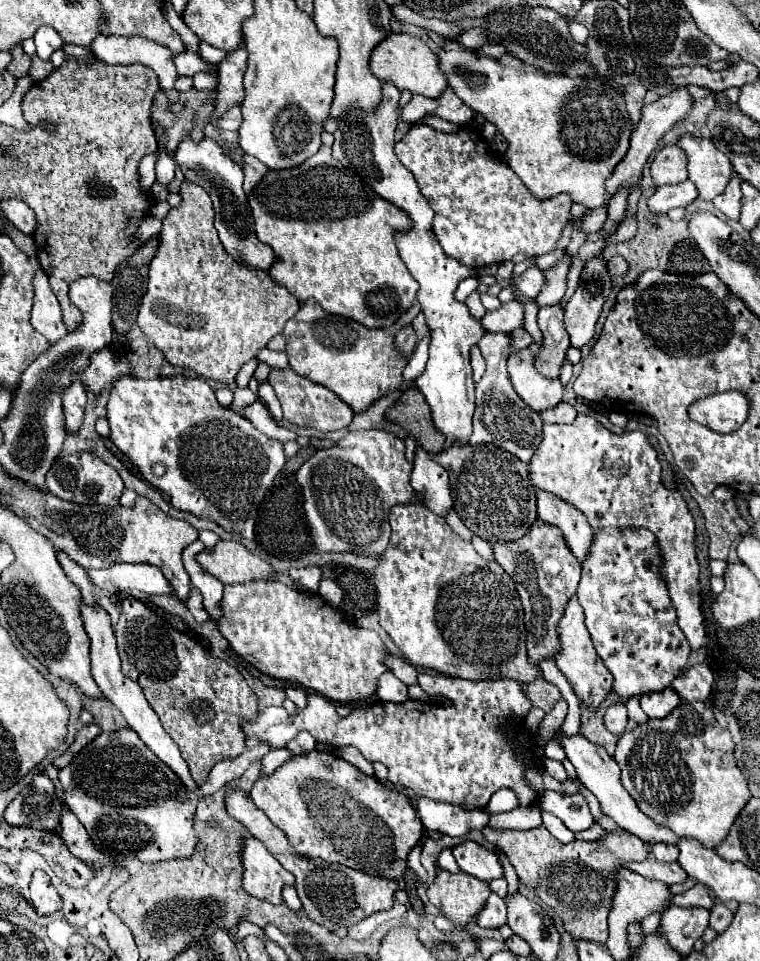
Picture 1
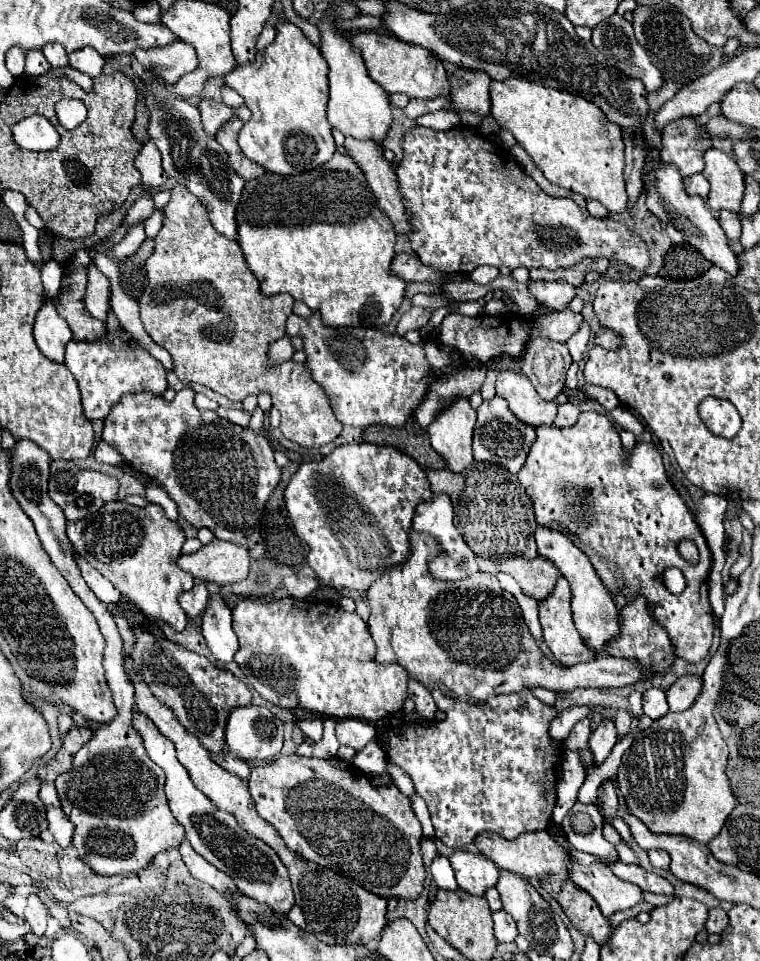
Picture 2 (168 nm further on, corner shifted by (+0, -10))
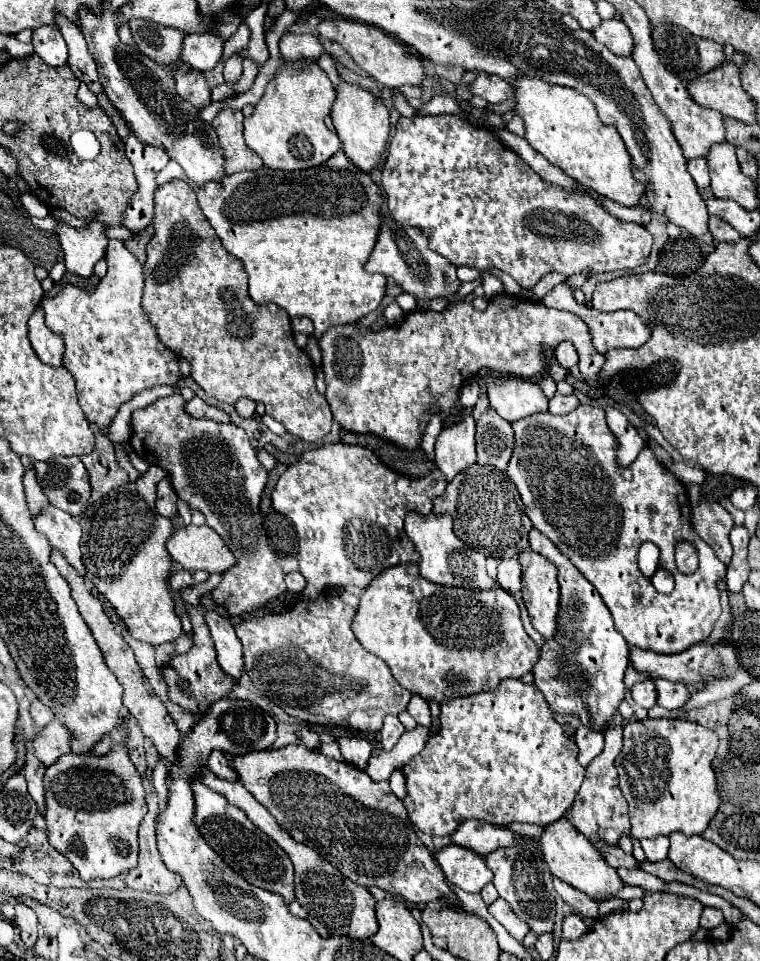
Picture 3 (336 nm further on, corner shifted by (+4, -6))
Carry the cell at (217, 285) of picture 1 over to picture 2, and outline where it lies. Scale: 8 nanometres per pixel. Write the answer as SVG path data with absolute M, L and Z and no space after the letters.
M181 184L171 190L171 200L169 200L169 204L165 206L165 218L167 218L167 220L165 220L163 228L161 228L159 234L155 236L155 252L151 254L151 258L149 258L147 264L145 264L149 282L147 282L145 290L143 290L143 296L139 298L139 308L141 308L141 320L143 320L143 326L145 326L147 334L149 334L159 346L163 346L163 348L171 354L171 358L173 358L173 370L175 370L177 378L179 378L181 382L185 382L185 384L187 384L187 382L203 384L203 386L207 386L207 388L211 388L211 390L215 390L215 392L227 396L227 398L233 400L233 402L241 402L241 400L243 400L245 396L249 396L249 394L267 392L267 394L273 398L273 406L281 412L281 432L283 432L283 436L285 436L287 440L297 442L297 444L307 446L307 448L317 448L317 446L323 446L323 444L333 442L333 440L341 434L343 424L335 418L335 414L333 414L333 410L331 410L331 406L329 406L329 400L327 400L323 388L317 386L317 384L311 380L311 376L307 374L307 368L305 368L303 364L295 364L295 362L285 362L285 364L281 364L281 366L277 366L277 368L267 368L267 350L269 350L269 346L271 346L275 340L279 340L285 336L285 320L291 316L291 312L293 312L293 302L295 302L295 300L293 300L289 294L277 294L277 296L263 296L263 294L261 294L261 290L259 290L259 280L257 280L255 274L247 268L247 262L243 260L243 252L241 252L239 244L233 242L233 240L223 238L221 234L215 232L215 228L211 228L211 222L209 222L209 216L207 216L207 208L203 208L203 204L201 204L191 192L187 192L187 188L183 188Z

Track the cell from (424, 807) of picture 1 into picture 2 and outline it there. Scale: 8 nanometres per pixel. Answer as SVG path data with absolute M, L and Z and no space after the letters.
M387 764L387 772L391 774L391 778L393 778L393 782L395 782L395 786L407 796L407 798L411 798L413 794L415 794L415 788L413 788L413 784L411 784L411 780L407 778L407 774L403 772L403 770L399 770L397 766L391 766L391 764Z

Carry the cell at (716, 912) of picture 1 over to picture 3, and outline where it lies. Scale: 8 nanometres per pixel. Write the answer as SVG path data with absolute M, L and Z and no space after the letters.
M705 906L703 914L701 914L701 928L705 930L713 930L717 928L721 922L723 922L723 912L719 908L711 908L711 906Z

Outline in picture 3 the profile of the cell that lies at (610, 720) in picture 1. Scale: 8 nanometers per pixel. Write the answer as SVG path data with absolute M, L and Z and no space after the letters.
M581 726L575 732L575 744L579 748L579 754L577 754L579 764L587 766L603 750L603 734L597 732L597 730Z

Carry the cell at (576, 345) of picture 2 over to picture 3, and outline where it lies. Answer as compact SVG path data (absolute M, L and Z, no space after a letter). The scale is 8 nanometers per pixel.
M571 342L559 344L559 346L555 348L555 360L557 360L559 366L563 366L563 368L567 368L567 370L573 368L573 366L577 364L577 352L575 352L573 344L571 344Z

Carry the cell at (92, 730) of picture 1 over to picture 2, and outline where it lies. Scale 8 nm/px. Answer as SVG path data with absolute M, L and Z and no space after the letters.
M71 728L69 734L63 740L63 748L59 750L59 756L75 756L83 744L87 744L93 736L91 728Z

